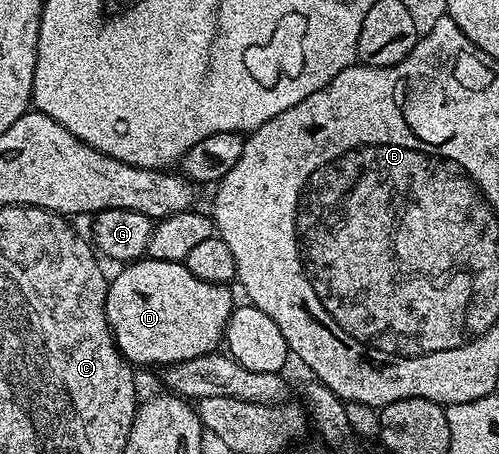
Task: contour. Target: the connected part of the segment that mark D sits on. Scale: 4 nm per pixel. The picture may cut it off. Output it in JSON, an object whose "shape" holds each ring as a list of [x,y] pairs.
{"shape":[[[143,258],[119,267],[106,289],[106,317],[114,331],[114,341],[122,357],[131,365],[158,364],[165,366],[184,362],[188,358],[200,358],[215,351],[223,343],[226,324],[234,313],[236,299],[225,284],[213,284],[196,278],[182,262],[164,262]]]}

